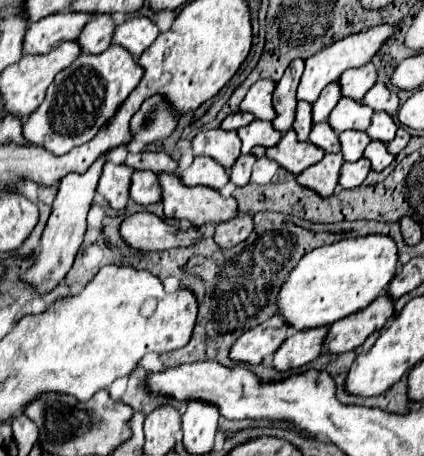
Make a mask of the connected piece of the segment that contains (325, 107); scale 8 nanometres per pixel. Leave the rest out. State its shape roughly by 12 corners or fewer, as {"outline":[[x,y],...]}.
{"outline":[[331,82],[313,102],[313,124],[325,122],[341,100],[337,82]]}

